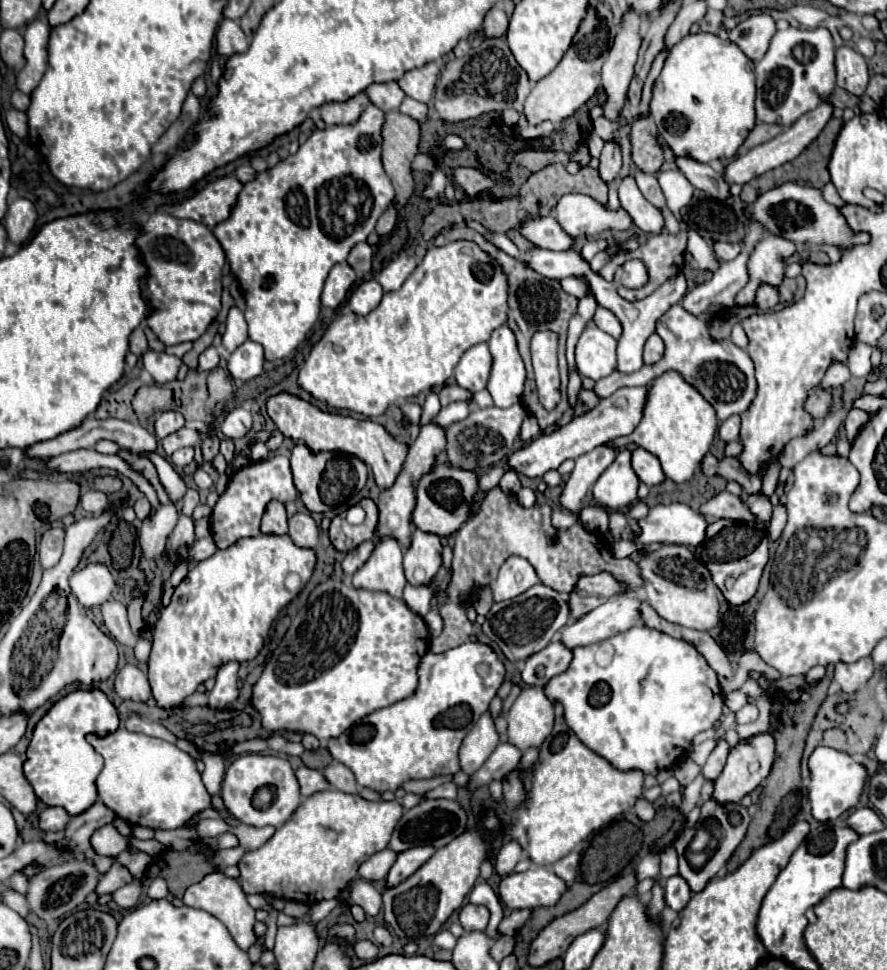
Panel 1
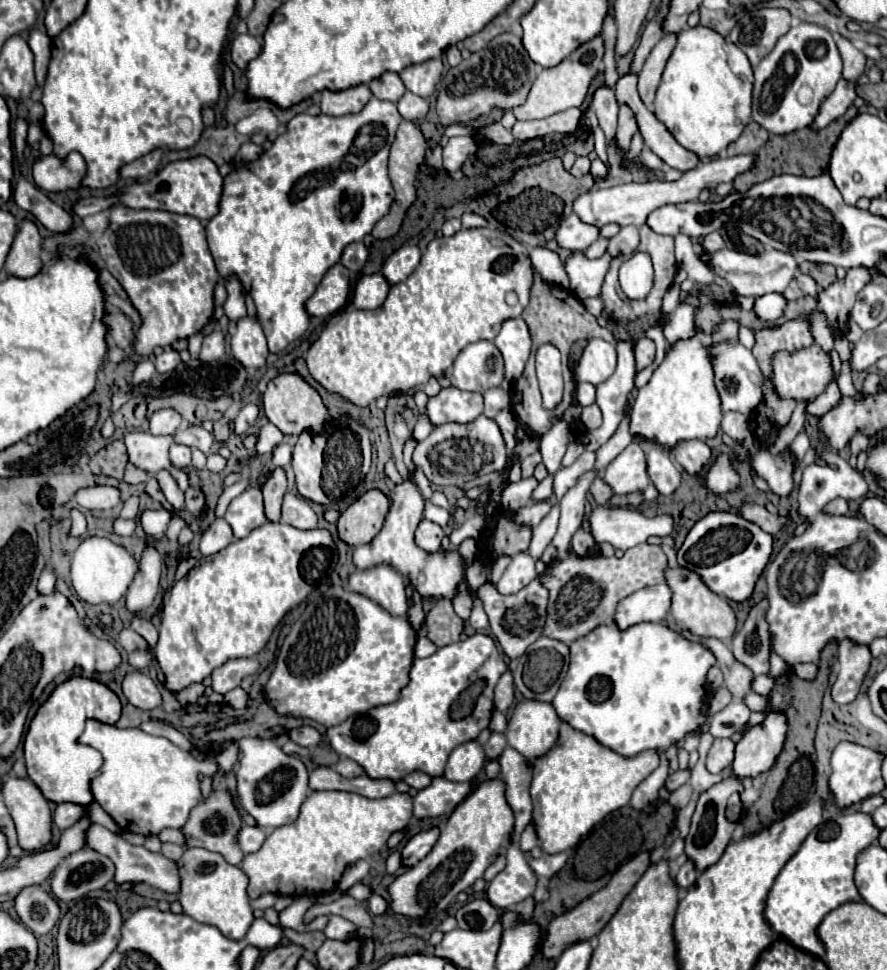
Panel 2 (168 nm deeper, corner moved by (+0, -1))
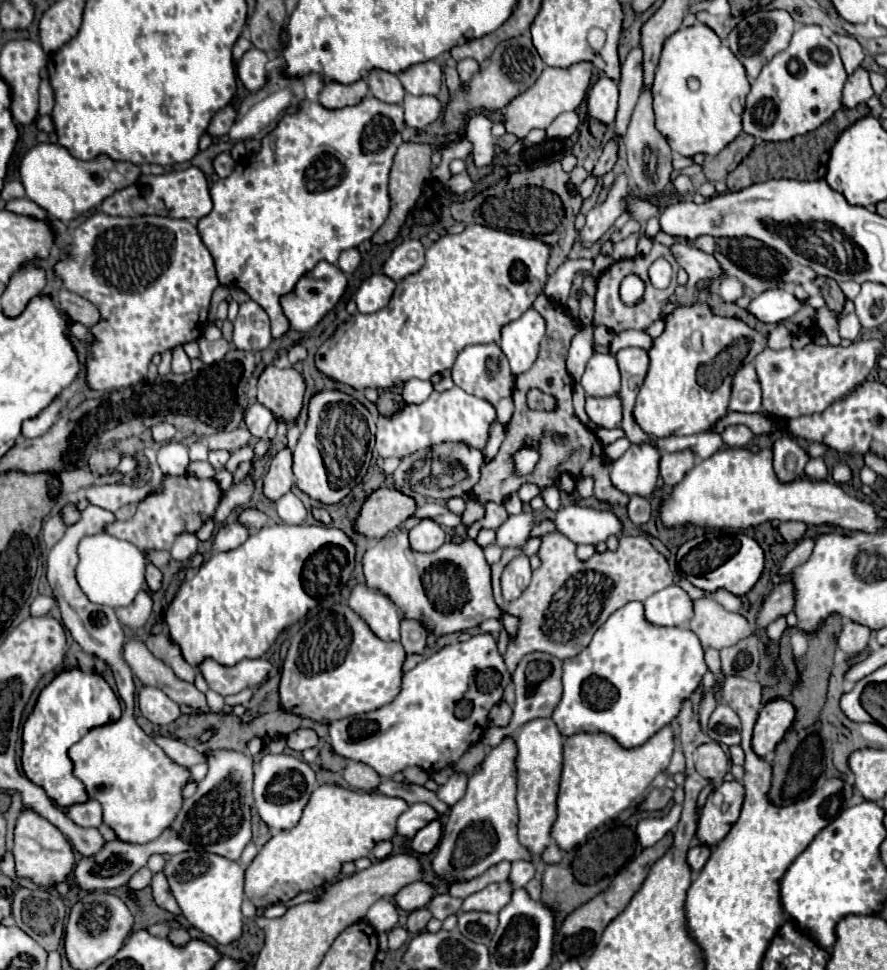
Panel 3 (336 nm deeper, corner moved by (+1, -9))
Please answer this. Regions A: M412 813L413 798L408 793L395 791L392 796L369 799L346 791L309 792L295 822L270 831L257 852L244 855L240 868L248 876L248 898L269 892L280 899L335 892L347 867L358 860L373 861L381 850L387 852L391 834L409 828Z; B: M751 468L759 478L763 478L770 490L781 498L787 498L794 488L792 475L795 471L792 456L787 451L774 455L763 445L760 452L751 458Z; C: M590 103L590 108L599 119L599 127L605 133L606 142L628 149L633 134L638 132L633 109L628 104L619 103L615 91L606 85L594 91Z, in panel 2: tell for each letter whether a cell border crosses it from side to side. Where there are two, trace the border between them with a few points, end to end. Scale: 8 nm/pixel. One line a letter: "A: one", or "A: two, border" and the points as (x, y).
A: one
B: one
C: two, border (620, 103), (617, 112), (614, 142)

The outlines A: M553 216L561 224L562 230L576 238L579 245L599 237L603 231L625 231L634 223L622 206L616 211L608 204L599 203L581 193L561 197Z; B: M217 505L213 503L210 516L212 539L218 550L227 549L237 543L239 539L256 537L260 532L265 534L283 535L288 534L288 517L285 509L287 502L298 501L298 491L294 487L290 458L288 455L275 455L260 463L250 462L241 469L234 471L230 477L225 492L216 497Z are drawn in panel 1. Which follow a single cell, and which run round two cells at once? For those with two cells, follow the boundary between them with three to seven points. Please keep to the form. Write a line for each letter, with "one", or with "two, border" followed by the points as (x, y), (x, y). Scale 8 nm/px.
A: one
B: two, border (284, 504), (274, 499), (266, 505), (261, 515), (260, 531)

